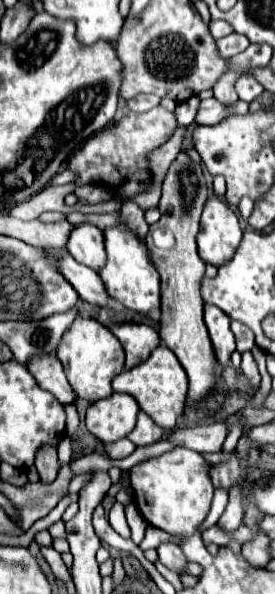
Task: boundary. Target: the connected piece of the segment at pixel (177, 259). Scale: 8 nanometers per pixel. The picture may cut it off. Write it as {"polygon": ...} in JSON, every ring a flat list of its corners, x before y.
{"polygon":[[181,151,169,165,163,181,163,195,159,201,161,219,151,225,147,247,149,259,161,275,161,341,177,355,179,363,189,377,189,401,203,399,215,385,219,367,213,355,213,345,203,321,201,281,205,277,205,265,197,253,195,235,199,233,199,217,207,201,207,185,201,171,201,163,195,163,191,153]]}

